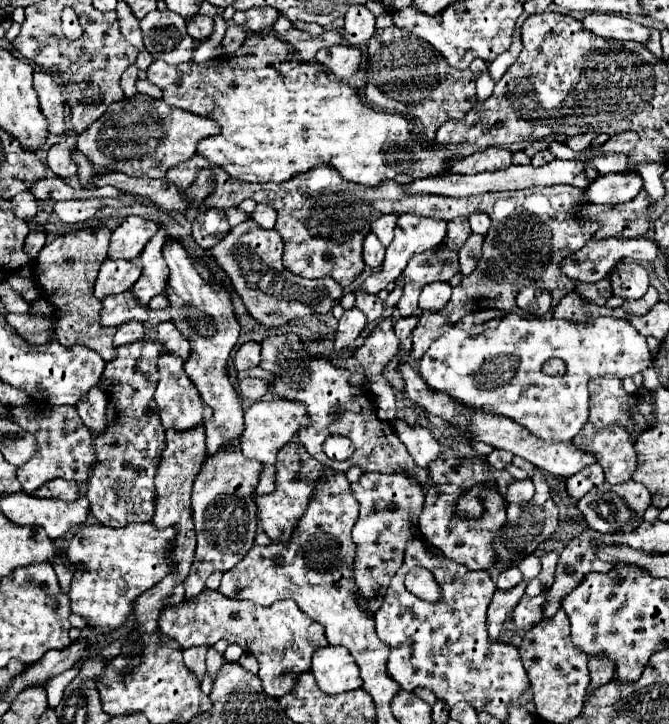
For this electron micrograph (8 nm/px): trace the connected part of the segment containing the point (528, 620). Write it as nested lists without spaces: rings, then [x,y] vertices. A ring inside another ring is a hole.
[[[544,594],[530,598],[530,596],[522,596],[522,600],[516,604],[516,608],[512,610],[510,618],[514,622],[514,626],[520,628],[528,628],[538,624],[538,620],[542,618],[542,606],[544,604]]]

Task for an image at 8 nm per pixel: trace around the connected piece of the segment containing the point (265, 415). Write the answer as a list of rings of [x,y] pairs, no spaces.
[[[260,400],[252,404],[246,414],[246,428],[242,434],[242,454],[246,458],[256,458],[262,464],[276,464],[276,454],[286,442],[290,442],[300,428],[310,426],[310,416],[306,416],[304,404],[294,400]]]

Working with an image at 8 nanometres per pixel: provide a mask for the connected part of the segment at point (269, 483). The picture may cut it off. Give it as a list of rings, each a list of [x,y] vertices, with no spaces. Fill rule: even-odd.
[[[262,466],[262,476],[256,486],[256,496],[264,496],[274,492],[274,466]]]

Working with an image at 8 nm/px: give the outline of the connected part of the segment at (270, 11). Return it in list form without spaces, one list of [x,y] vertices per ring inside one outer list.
[[[250,8],[246,12],[236,12],[232,22],[234,24],[240,24],[246,28],[250,28],[250,32],[254,34],[264,34],[268,28],[272,28],[272,24],[276,22],[278,18],[278,10],[274,8]]]

